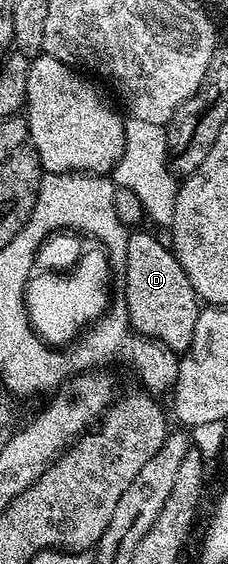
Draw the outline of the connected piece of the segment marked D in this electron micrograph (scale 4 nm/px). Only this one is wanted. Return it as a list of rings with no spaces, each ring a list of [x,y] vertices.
[[[132,230],[125,245],[125,301],[127,321],[145,339],[155,339],[171,351],[183,353],[190,348],[201,300],[196,295],[185,269],[166,242],[147,231]]]

